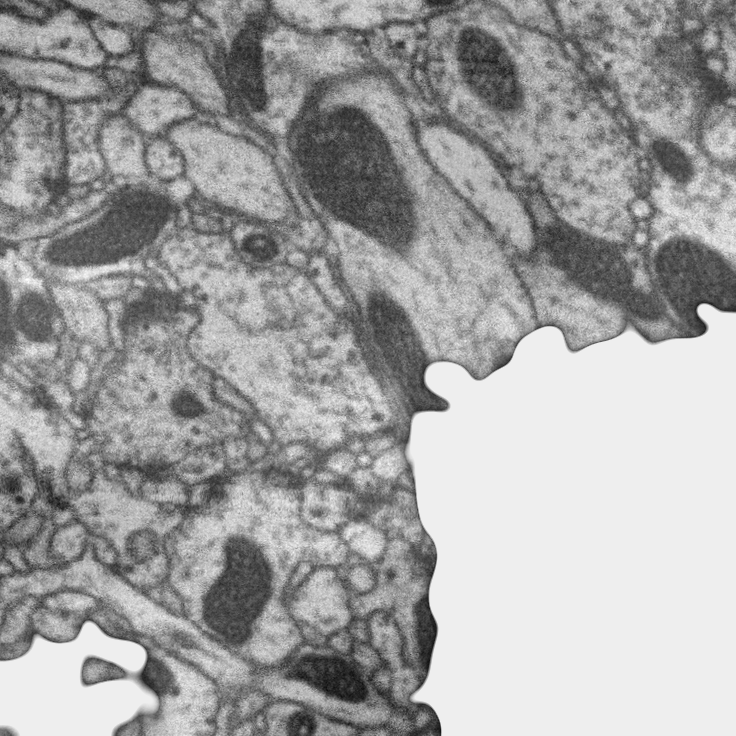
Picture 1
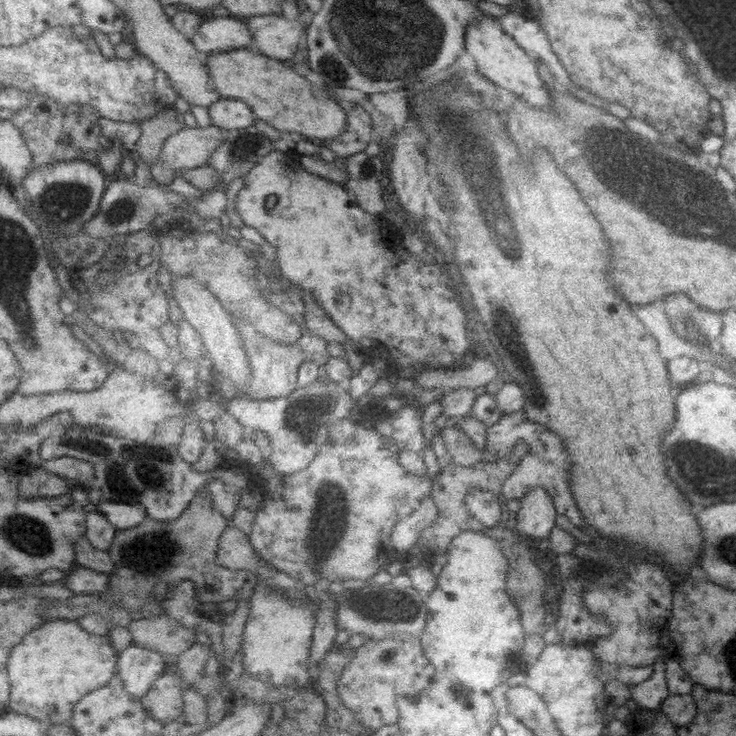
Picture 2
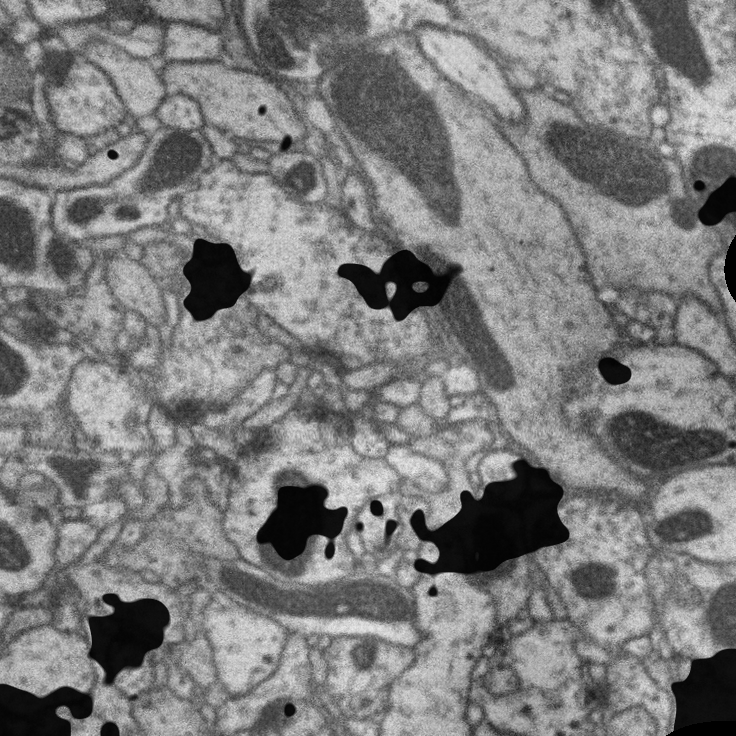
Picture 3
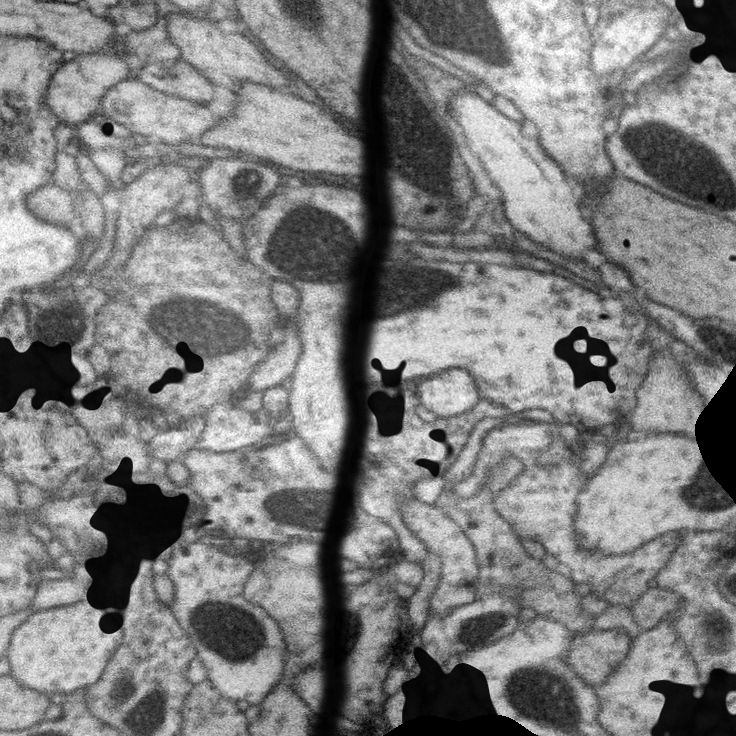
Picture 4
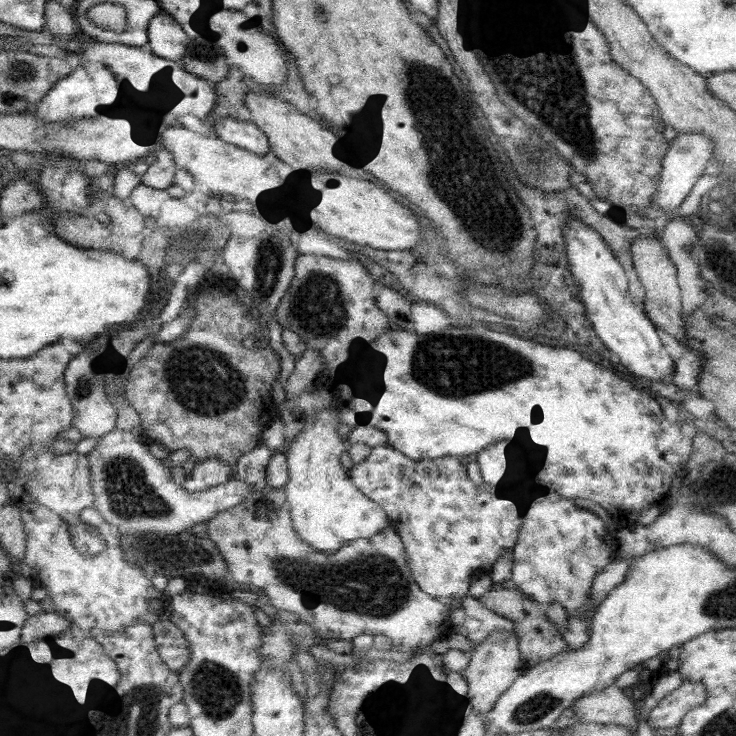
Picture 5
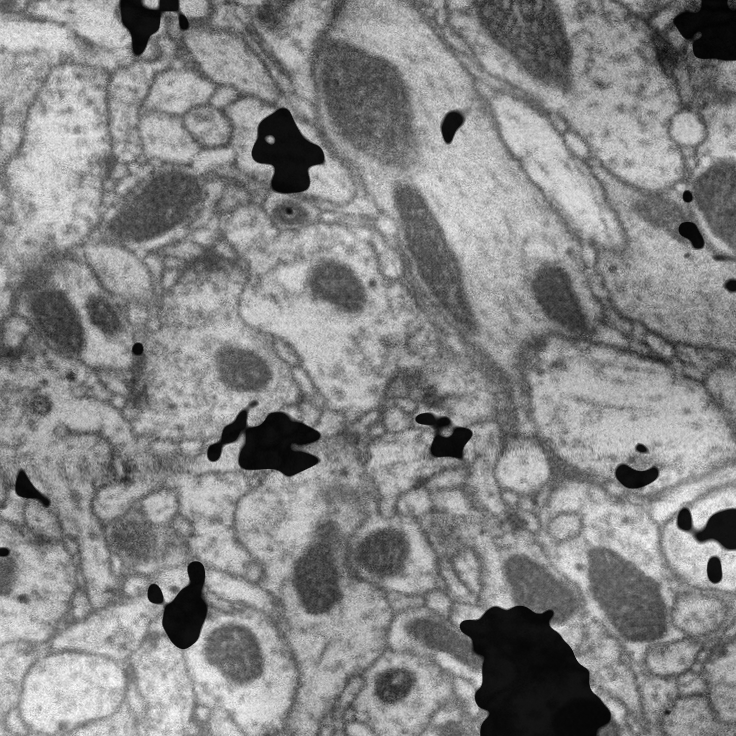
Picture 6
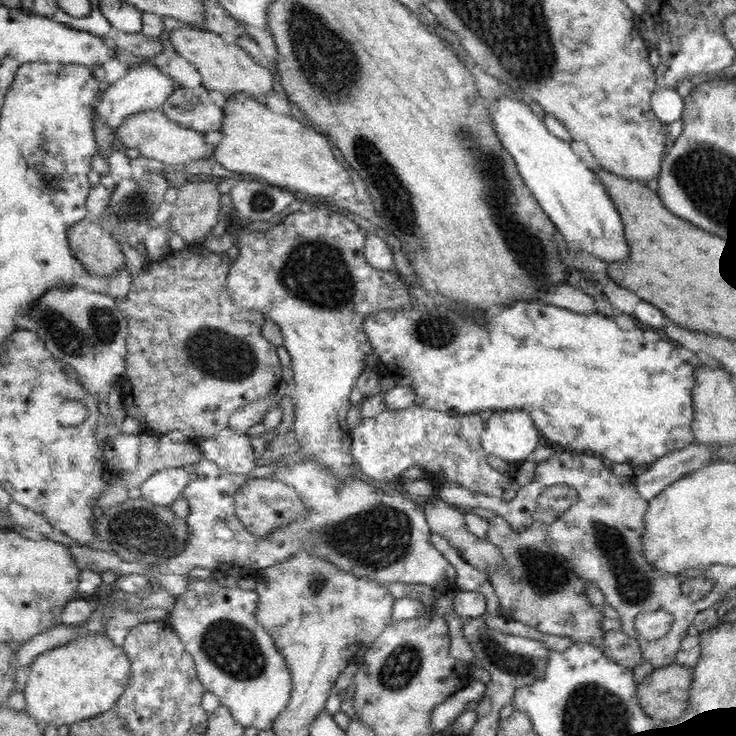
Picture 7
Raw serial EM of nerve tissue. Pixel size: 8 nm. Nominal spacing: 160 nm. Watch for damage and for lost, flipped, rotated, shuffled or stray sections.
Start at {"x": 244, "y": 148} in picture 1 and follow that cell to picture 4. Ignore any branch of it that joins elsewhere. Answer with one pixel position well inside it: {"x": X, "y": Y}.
{"x": 276, "y": 125}

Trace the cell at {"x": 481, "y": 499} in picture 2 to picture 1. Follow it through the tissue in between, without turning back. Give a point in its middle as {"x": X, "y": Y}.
{"x": 372, "y": 544}

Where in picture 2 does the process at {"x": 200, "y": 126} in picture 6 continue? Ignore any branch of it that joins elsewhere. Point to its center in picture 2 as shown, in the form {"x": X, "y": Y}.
{"x": 232, "y": 115}

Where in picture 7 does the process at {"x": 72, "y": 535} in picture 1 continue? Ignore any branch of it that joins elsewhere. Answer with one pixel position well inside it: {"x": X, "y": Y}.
{"x": 165, "y": 487}

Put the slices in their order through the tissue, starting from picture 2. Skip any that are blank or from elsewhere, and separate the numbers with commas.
2, 3, 1, 6, 7, 4, 5

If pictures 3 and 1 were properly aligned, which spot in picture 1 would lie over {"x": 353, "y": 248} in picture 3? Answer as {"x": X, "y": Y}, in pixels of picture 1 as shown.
{"x": 319, "y": 314}

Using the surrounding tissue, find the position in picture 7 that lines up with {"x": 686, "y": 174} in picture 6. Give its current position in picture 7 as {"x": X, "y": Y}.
{"x": 665, "y": 144}

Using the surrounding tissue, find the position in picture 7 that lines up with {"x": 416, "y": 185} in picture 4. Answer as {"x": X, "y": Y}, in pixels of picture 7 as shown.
{"x": 489, "y": 220}

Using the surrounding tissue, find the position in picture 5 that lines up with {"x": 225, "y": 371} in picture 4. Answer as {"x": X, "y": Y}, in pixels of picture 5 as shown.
{"x": 232, "y": 424}

